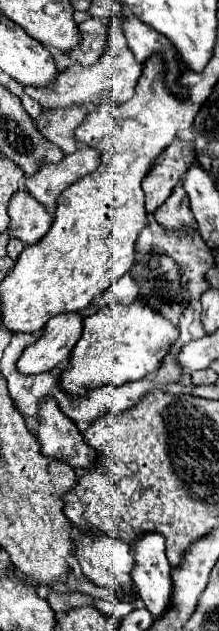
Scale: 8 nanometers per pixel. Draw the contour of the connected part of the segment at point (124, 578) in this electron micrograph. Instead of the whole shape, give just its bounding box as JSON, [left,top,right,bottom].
[75,533,137,595]

